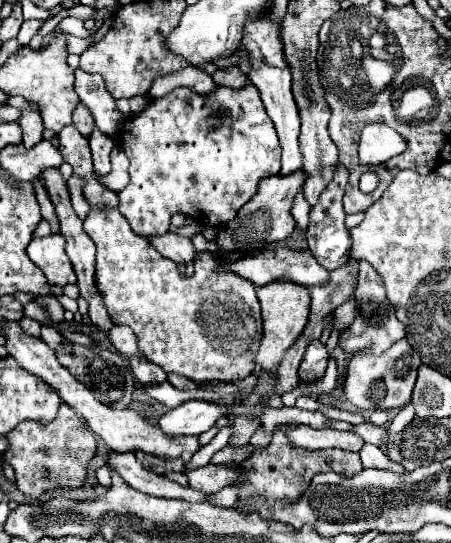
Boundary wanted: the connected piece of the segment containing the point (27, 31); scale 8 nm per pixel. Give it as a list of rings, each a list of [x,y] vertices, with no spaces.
[[[29,20],[29,22],[23,22],[21,32],[19,32],[19,36],[17,36],[19,44],[21,44],[21,46],[27,46],[27,44],[29,44],[29,40],[31,40],[31,38],[39,32],[39,28],[41,28],[41,22],[39,22],[39,20]]]

